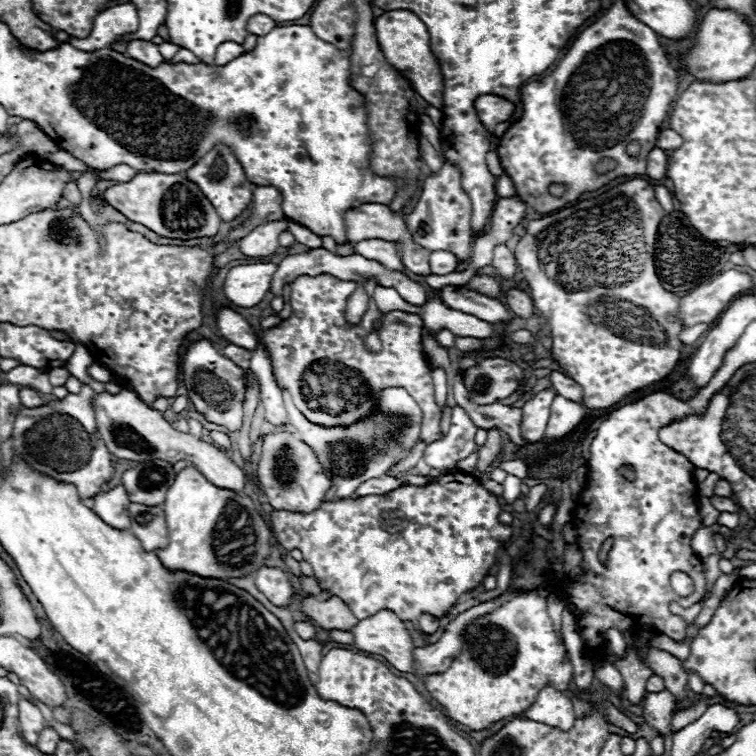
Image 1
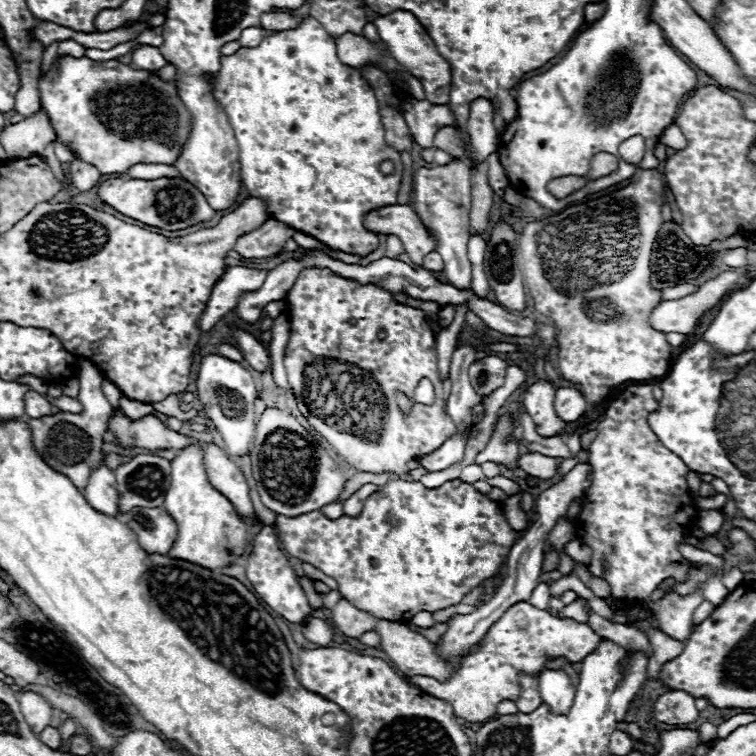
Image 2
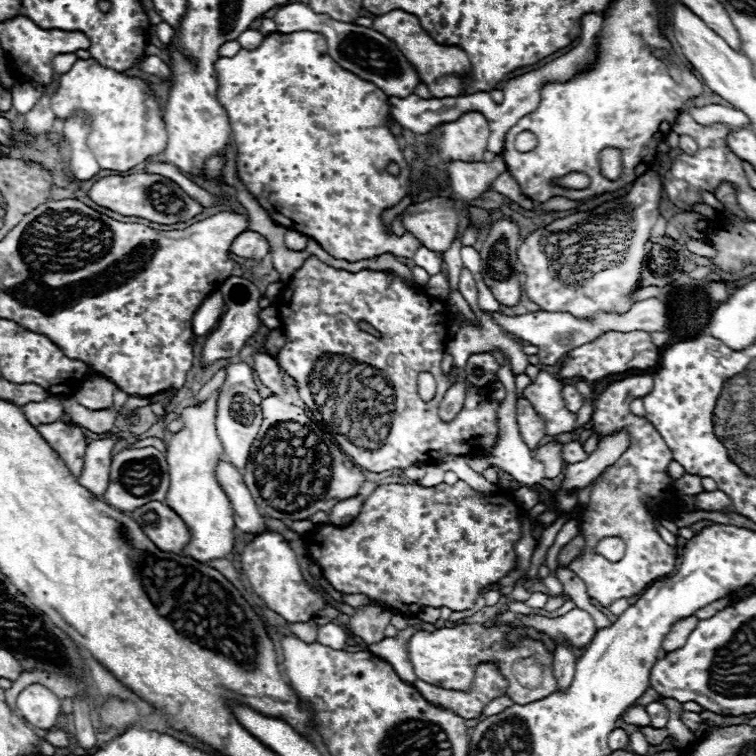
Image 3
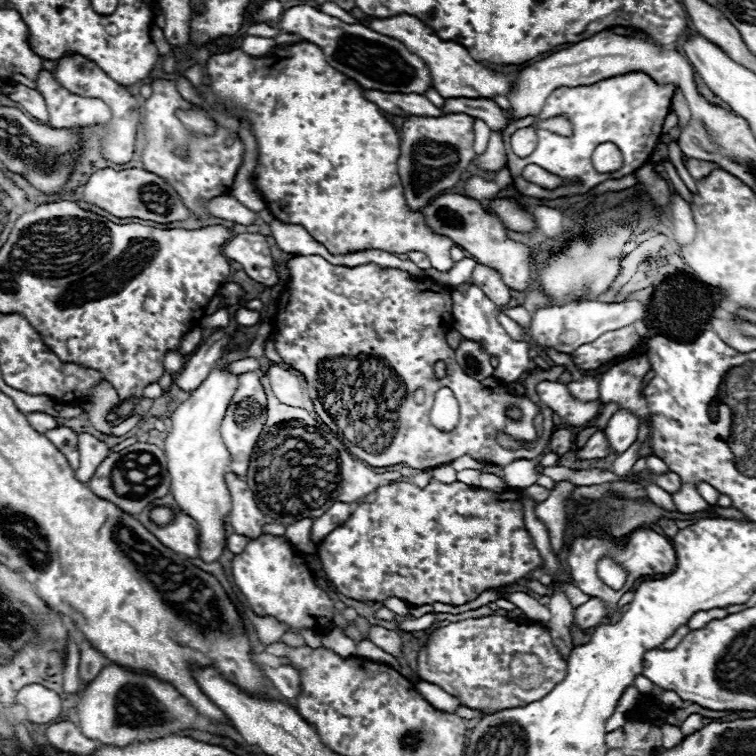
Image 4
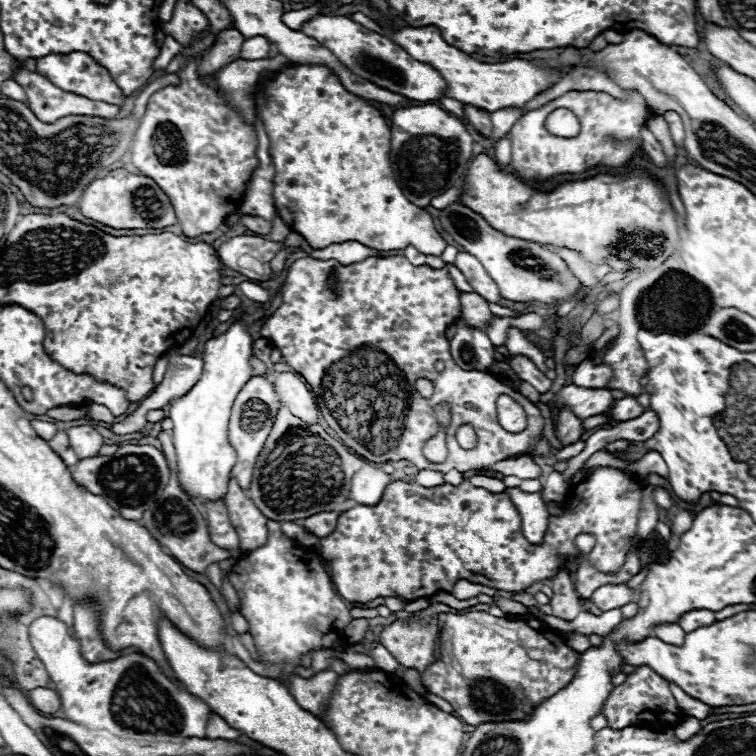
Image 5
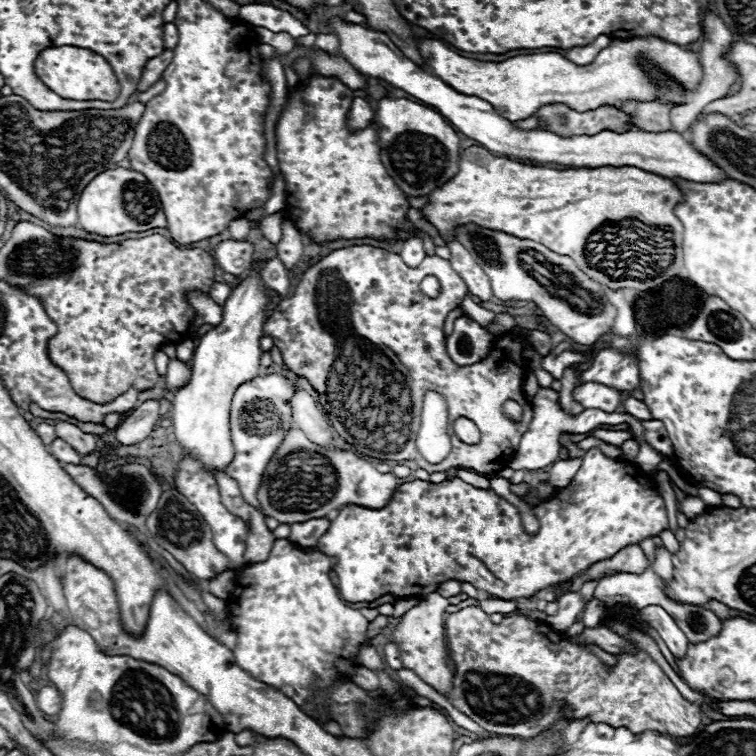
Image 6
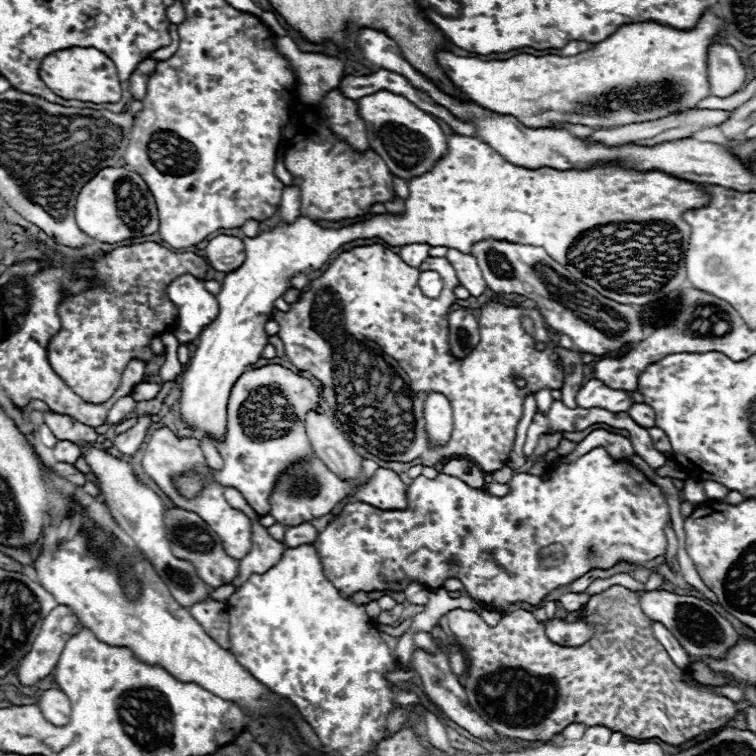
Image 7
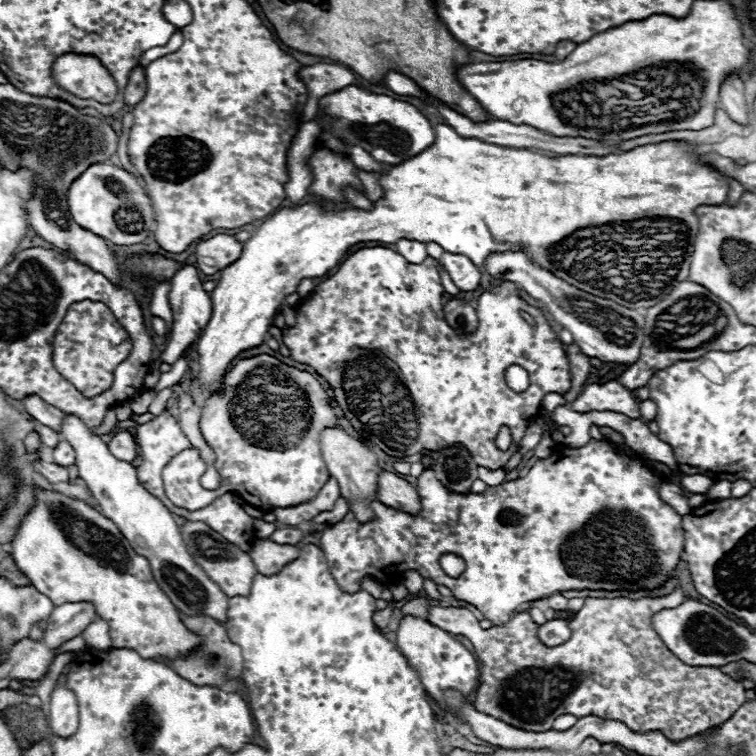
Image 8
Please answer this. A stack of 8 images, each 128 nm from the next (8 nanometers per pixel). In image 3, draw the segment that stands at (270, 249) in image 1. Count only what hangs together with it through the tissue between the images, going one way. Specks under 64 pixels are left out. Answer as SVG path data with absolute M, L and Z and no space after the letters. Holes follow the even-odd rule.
M246 230L240 236L236 236L236 240L230 246L230 252L250 260L262 260L270 252L270 244L262 234Z

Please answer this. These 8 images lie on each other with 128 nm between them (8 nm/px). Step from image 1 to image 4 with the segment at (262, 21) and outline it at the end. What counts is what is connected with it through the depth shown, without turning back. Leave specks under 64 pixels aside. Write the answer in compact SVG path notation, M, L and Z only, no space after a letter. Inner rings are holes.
M306 4L284 10L278 24L280 30L284 28L288 34L296 34L304 40L320 44L324 48L324 54L328 56L328 64L332 64L336 70L340 70L368 90L380 90L390 94L424 94L432 86L428 66L418 56L410 54L398 40L378 34L364 24L340 22L338 18L332 18Z

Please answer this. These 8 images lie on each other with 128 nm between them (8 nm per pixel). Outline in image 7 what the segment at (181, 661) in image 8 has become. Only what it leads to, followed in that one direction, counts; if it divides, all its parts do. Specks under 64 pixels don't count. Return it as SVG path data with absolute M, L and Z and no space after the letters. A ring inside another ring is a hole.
M206 600L190 608L192 618L204 628L204 632L214 638L222 648L230 648L228 636L228 614L226 604L216 600Z

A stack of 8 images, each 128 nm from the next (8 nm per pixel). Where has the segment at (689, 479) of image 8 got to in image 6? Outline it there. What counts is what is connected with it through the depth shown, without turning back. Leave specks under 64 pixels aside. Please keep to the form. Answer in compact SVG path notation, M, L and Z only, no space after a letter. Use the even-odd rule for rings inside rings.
M688 496L684 502L680 502L680 512L686 514L688 520L696 518L698 514L702 514L704 508L706 508L706 506L704 506L704 502L702 502L698 496L696 496L696 498L694 498L694 496Z

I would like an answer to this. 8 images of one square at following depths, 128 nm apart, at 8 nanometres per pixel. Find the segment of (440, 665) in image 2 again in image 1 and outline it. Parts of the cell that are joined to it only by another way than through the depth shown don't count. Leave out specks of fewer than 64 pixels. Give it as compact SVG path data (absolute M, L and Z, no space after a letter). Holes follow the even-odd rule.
M378 610L374 616L360 620L350 628L354 634L354 646L384 656L394 668L412 672L412 638L404 628L404 622L392 610Z

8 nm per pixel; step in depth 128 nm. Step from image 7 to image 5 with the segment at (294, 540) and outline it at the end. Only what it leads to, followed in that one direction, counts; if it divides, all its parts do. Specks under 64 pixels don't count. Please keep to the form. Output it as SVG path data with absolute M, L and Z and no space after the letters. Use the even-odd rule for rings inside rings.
M320 512L320 514L316 514L316 516L310 516L308 520L300 520L300 524L302 524L308 532L312 532L314 536L324 538L324 536L328 536L328 534L334 532L338 516L340 516L338 512Z

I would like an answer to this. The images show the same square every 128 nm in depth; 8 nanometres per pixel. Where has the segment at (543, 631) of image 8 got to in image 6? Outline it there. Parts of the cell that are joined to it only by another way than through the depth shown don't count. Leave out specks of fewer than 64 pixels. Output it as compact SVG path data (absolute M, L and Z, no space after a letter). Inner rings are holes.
M598 626L598 628L586 628L582 638L586 642L594 642L598 644L602 650L610 652L610 654L622 654L622 652L634 652L634 644L620 638L616 632L608 630L606 626Z

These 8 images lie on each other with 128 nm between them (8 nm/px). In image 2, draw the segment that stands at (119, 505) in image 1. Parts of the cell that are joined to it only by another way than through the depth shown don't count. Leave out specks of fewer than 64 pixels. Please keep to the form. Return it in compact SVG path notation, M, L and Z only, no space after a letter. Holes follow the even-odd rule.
M108 466L98 468L96 472L92 472L88 486L82 490L88 504L112 518L120 516L118 510L118 488L116 488L116 480L114 480L114 472L108 470Z

